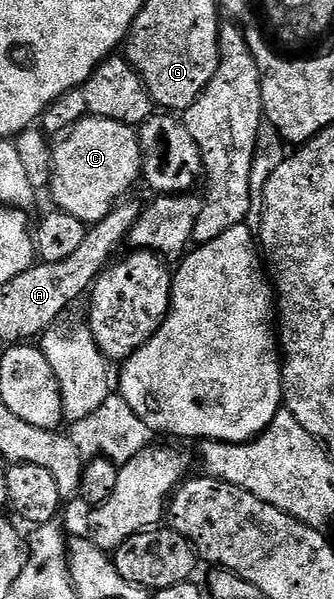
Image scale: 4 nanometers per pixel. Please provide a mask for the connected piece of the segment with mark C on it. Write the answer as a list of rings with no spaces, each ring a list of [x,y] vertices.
[[[86,115],[83,116],[83,118],[83,121],[76,122],[75,125],[72,126],[71,129],[59,139],[58,142],[53,142],[53,153],[51,155],[51,179],[48,186],[48,193],[51,193],[51,195],[54,196],[54,201],[58,204],[55,206],[57,206],[61,212],[72,215],[76,219],[83,221],[87,226],[91,226],[97,225],[98,222],[103,221],[103,219],[109,215],[112,206],[123,200],[123,198],[129,194],[126,192],[128,192],[129,189],[137,183],[137,181],[140,181],[140,178],[142,177],[142,145],[138,141],[138,129],[135,128],[135,126],[125,125],[119,121],[104,119],[103,117],[96,117],[93,115]]]

